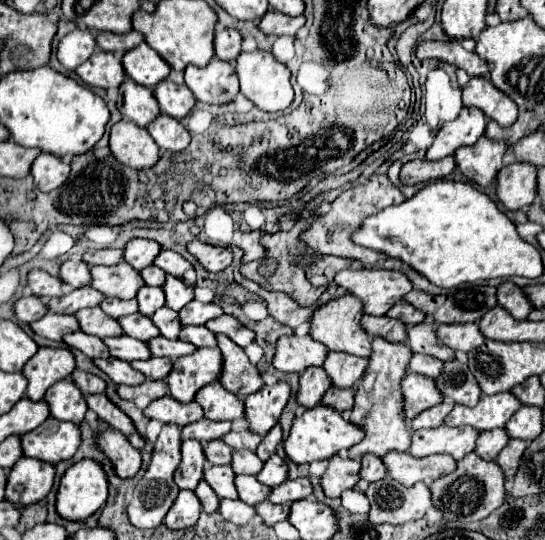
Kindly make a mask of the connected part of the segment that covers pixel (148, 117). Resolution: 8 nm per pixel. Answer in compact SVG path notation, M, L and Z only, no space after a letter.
M126 78L124 84L120 86L120 92L122 92L120 112L124 120L130 120L140 128L146 128L160 114L160 108L150 88L140 86L134 80Z

